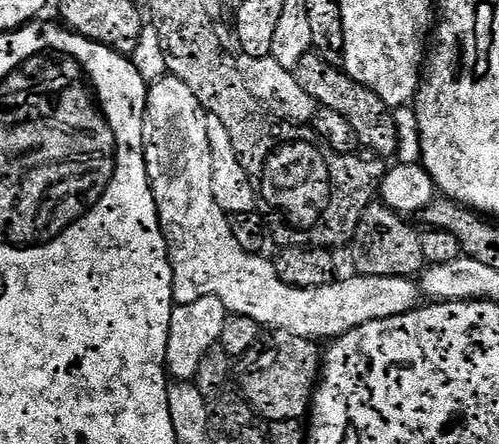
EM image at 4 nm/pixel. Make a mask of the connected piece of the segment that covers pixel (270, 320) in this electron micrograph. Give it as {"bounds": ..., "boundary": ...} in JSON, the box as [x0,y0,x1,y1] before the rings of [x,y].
{"bounds":[144,76,419,340],"boundary":[[[167,76],[149,83],[144,124],[146,171],[158,205],[158,219],[162,222],[162,231],[166,233],[166,247],[170,250],[170,263],[174,273],[174,300],[177,305],[192,304],[201,297],[216,296],[224,302],[229,313],[251,317],[262,328],[292,332],[296,336],[315,340],[333,340],[360,324],[400,316],[409,310],[418,309],[419,283],[409,278],[385,278],[364,274],[346,278],[343,282],[335,280],[327,286],[300,288],[284,284],[269,257],[244,252],[244,248],[236,244],[229,217],[226,211],[220,208],[216,192],[212,190],[212,144],[208,140],[207,117],[205,107],[182,80]]]}

